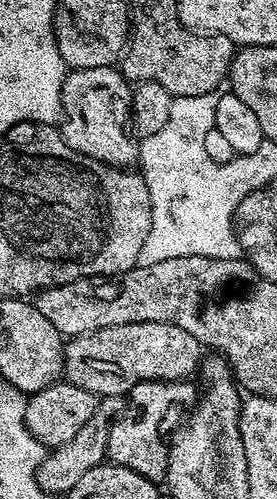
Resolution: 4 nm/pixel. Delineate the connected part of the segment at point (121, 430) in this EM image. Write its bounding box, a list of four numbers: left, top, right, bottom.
[107,380,199,483]

